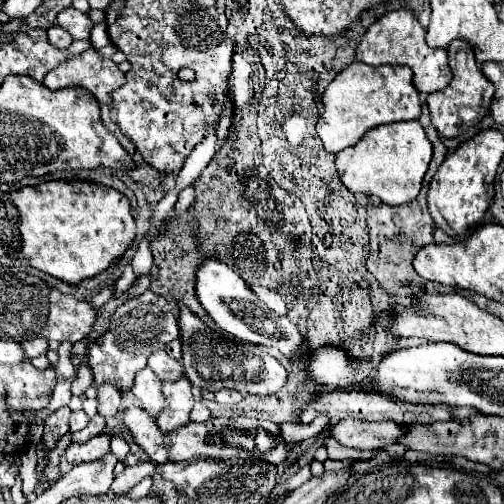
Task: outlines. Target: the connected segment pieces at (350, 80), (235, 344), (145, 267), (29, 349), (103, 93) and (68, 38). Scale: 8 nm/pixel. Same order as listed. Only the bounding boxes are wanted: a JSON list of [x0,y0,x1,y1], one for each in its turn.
[[316,61,420,153],[178,311,288,395],[132,241,152,285],[22,339,48,359],[44,49,124,105],[48,25,74,49]]

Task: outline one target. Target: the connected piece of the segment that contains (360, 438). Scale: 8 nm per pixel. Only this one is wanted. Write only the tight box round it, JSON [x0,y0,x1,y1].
[328,419,400,449]

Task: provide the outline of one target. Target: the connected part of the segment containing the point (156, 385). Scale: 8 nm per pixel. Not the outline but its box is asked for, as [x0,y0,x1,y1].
[132,367,164,419]

